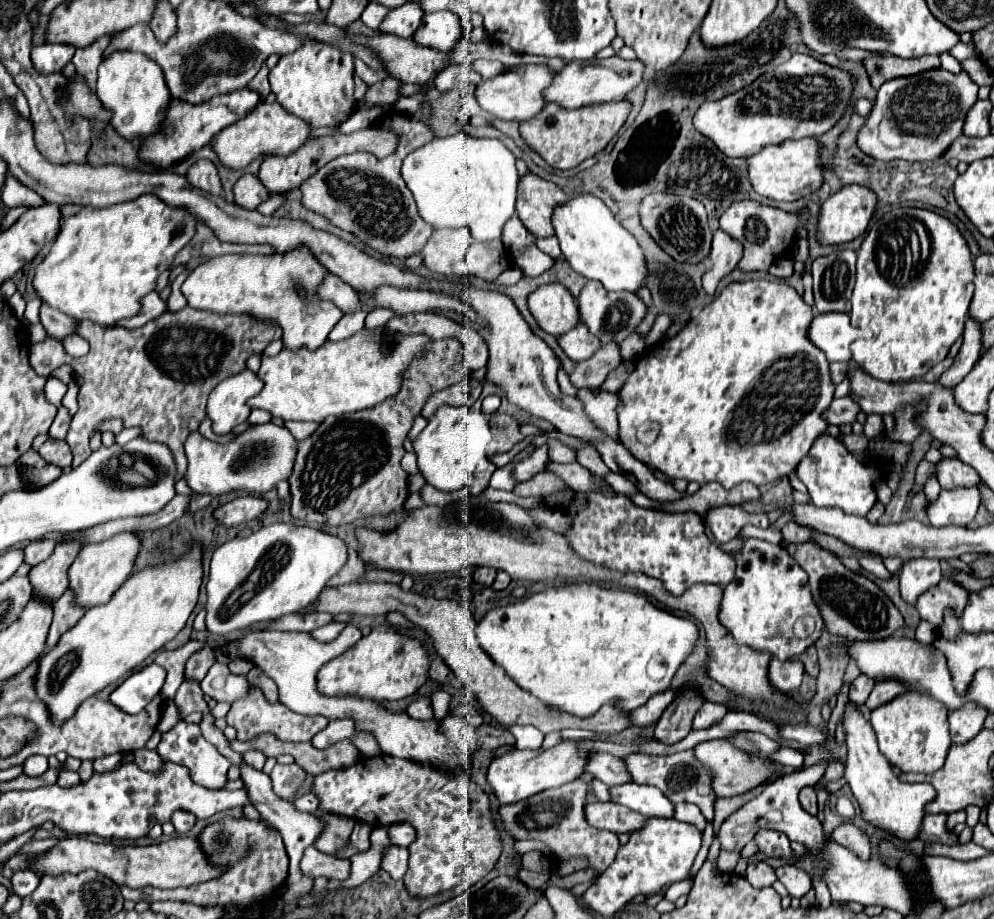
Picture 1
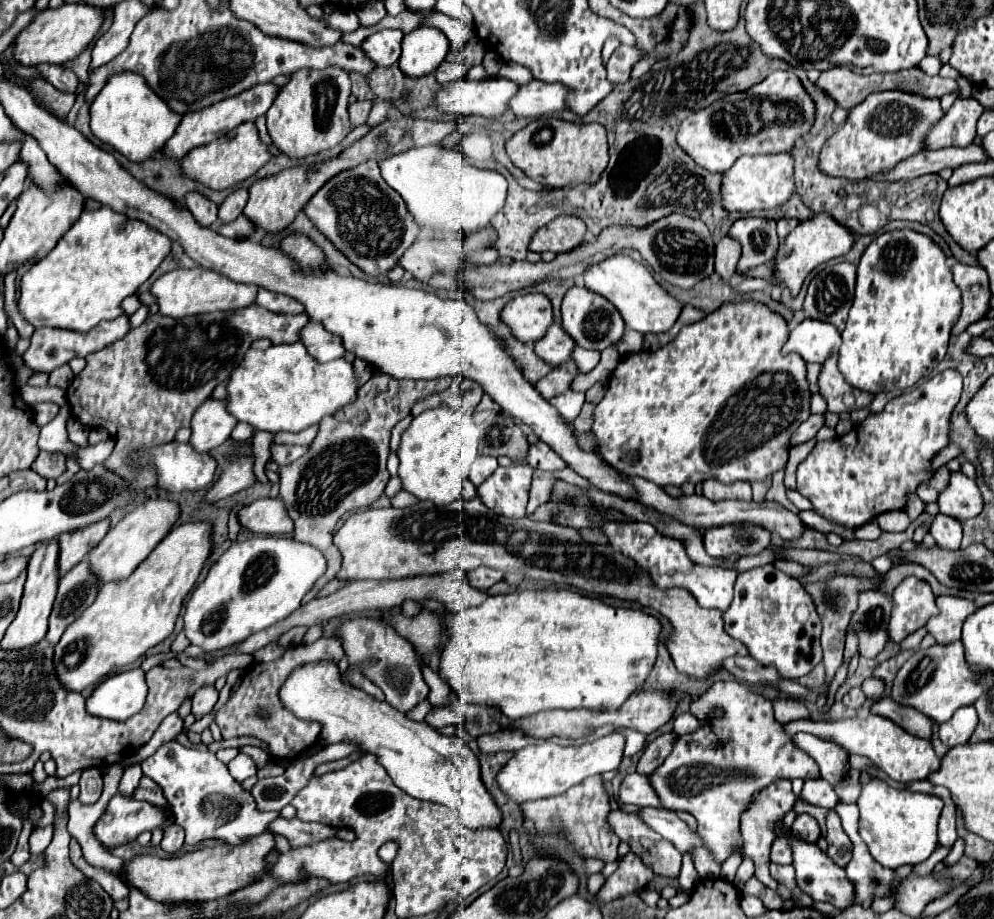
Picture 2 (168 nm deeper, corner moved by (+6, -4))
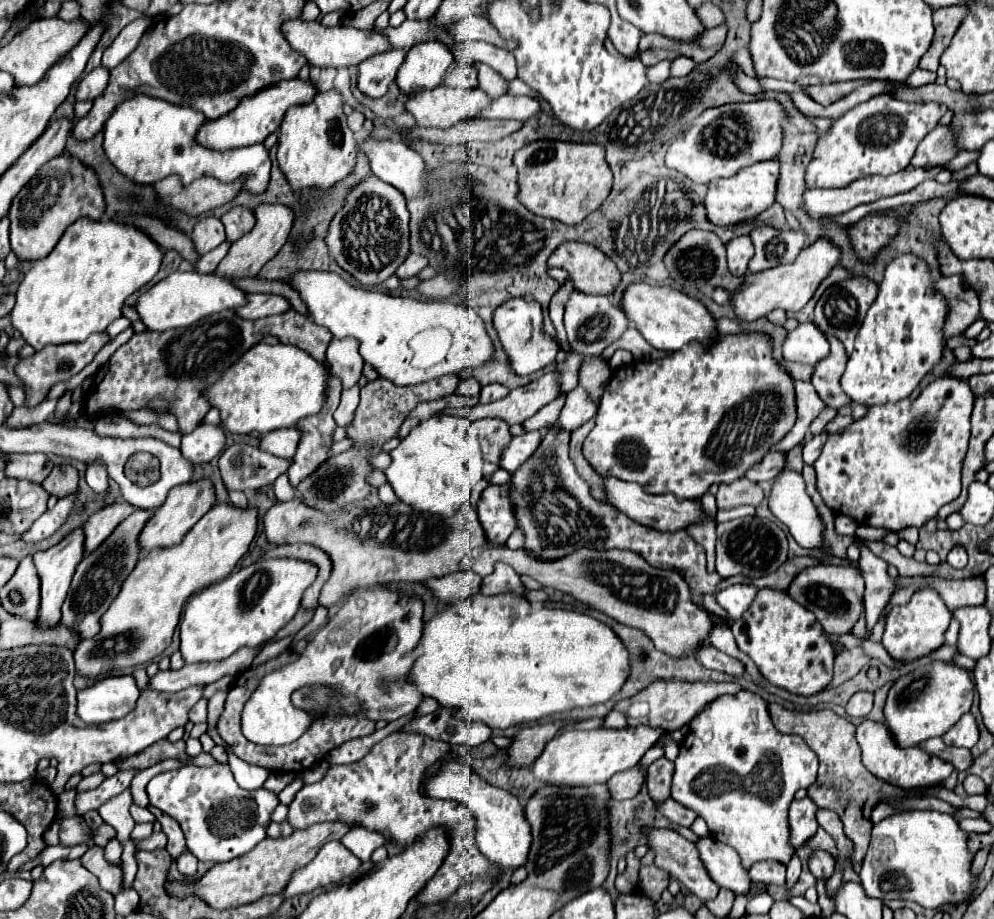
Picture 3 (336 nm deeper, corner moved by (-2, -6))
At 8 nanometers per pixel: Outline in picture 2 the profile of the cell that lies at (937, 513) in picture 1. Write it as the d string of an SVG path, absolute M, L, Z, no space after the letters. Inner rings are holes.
M937 513L929 533L935 537L941 549L959 549L961 545L961 521L957 517Z

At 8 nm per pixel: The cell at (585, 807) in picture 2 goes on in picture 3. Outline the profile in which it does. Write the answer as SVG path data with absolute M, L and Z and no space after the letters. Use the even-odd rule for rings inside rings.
M641 765L633 767L629 771L623 771L623 773L615 775L615 777L611 777L611 781L607 781L611 797L621 800L623 793L626 796L631 795L631 797L635 797L639 793L639 785L645 781L645 777L647 777L647 769L641 767Z

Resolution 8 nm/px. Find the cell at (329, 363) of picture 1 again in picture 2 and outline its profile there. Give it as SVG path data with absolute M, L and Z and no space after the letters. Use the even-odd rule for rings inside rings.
M283 343L283 345L271 345L267 351L255 351L249 349L245 359L235 367L235 371L229 377L227 385L227 409L229 413L243 423L253 425L255 429L265 431L303 431L311 425L317 425L323 417L335 415L345 405L351 405L357 399L359 381L353 373L353 365L345 361L343 357L329 361L329 363L317 363L303 347L303 343Z

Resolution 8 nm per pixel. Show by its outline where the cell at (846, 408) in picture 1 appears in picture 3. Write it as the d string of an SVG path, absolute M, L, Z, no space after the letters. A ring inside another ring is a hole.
M771 451L771 453L767 453L757 465L753 465L753 467L745 473L745 477L751 479L751 481L755 481L755 483L771 481L771 479L777 477L777 473L779 473L781 467L785 465L785 461L787 461L787 453L783 453L783 451Z

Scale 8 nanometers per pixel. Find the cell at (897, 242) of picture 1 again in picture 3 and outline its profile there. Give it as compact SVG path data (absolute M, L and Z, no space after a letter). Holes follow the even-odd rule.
M915 255L897 257L887 269L879 295L855 339L855 349L841 377L841 387L853 403L885 405L911 395L919 381L939 363L947 301L933 293L927 265Z

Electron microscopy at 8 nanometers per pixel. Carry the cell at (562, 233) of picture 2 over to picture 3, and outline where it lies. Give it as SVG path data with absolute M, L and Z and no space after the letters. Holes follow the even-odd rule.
M585 243L561 245L549 257L549 267L565 269L573 287L589 295L609 295L621 283L621 273L615 263L597 247Z

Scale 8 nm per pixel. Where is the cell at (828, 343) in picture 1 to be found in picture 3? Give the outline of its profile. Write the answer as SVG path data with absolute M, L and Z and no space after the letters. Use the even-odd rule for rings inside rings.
M801 323L797 329L789 331L783 341L783 359L815 365L827 355L827 339L813 323Z

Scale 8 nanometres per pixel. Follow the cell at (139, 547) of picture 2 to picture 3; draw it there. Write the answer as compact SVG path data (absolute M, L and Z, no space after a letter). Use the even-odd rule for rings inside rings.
M209 479L189 481L185 485L171 489L171 493L167 495L167 501L159 509L155 509L155 515L151 517L151 521L147 521L139 537L139 545L143 553L149 553L155 547L171 547L179 543L185 537L185 533L213 507L213 503L215 503L215 489Z

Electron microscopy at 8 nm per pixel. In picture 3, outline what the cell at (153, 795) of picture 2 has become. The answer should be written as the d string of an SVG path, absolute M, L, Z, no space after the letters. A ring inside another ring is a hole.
M149 807L149 811L163 825L163 833L167 835L167 851L171 853L171 857L177 859L179 855L183 855L187 851L187 845L185 845L185 837L181 833L179 825L175 825L175 821L171 821L167 817L167 813L159 813L159 809L155 809L155 807Z

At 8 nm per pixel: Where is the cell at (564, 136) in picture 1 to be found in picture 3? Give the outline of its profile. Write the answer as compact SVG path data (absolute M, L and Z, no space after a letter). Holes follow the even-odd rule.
M535 141L519 149L519 153L515 153L513 165L517 167L519 203L539 217L549 217L565 225L581 223L589 213L593 213L595 209L603 205L603 201L607 199L611 191L613 175L605 161L605 153L601 145L571 145L563 141Z

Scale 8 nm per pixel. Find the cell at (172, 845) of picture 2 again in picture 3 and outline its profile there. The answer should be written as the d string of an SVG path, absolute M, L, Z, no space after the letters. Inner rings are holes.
M183 853L183 857L179 857L177 861L177 869L185 879L195 879L197 877L197 857L193 853Z

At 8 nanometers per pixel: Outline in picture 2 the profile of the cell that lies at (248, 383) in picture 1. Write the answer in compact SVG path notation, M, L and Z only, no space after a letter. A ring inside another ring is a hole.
M209 397L207 403L203 403L193 415L193 435L189 443L197 451L211 451L231 437L231 431L237 423L239 421L233 419L233 415L227 411L227 399Z

